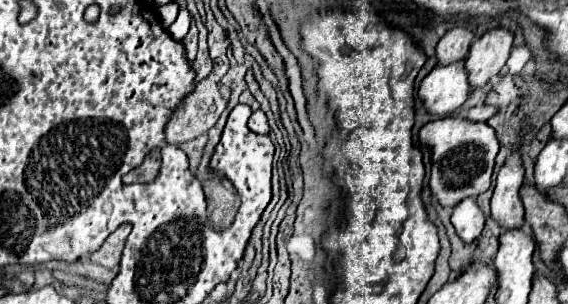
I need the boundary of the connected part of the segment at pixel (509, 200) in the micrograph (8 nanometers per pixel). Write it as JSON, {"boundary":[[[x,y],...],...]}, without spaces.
{"boundary":[[[521,150],[507,156],[505,164],[499,170],[497,184],[491,196],[491,216],[503,230],[521,228],[523,220],[523,202],[519,198],[519,190],[523,186],[525,168],[521,160]]]}

